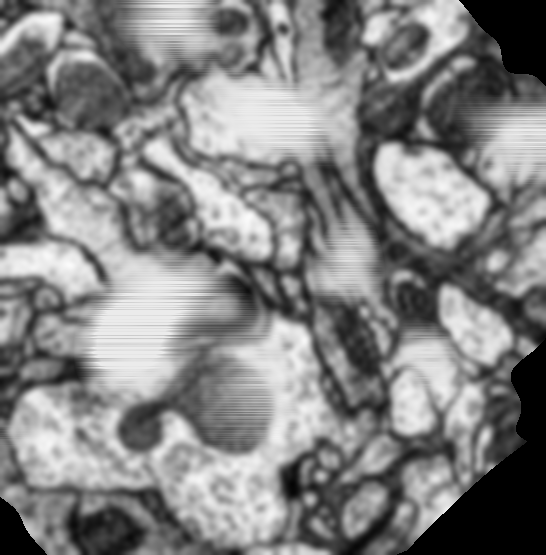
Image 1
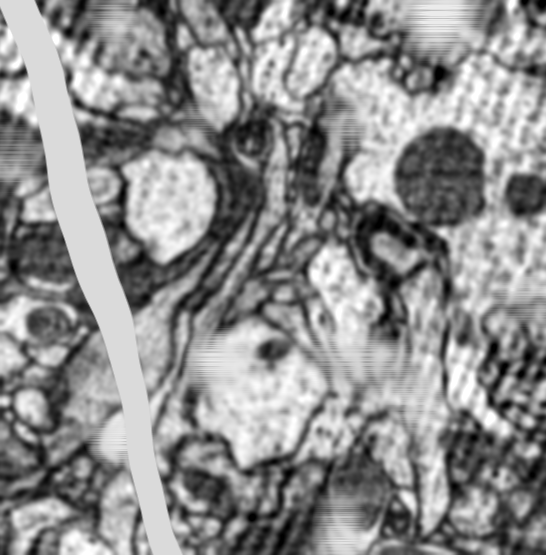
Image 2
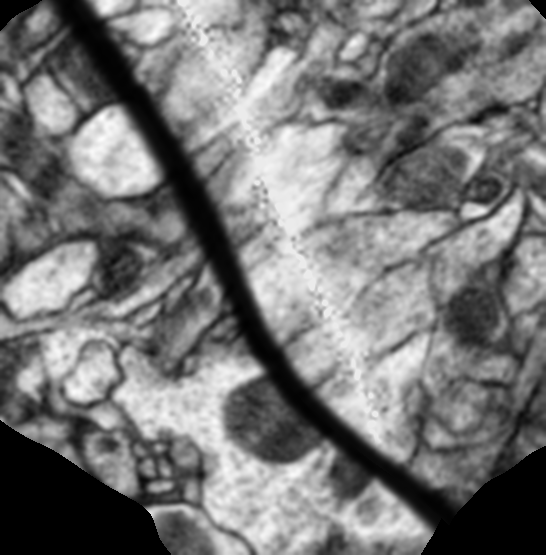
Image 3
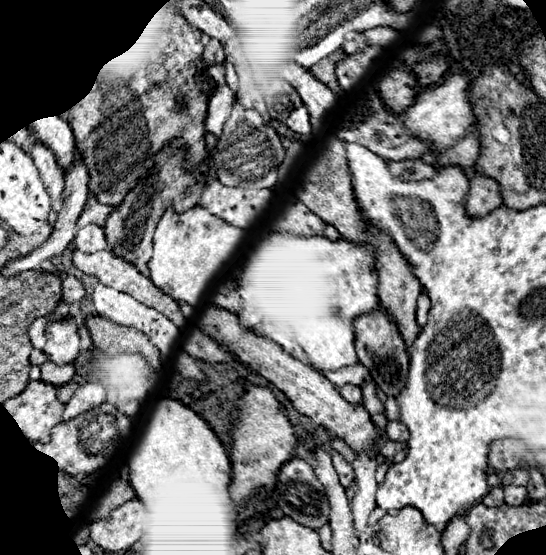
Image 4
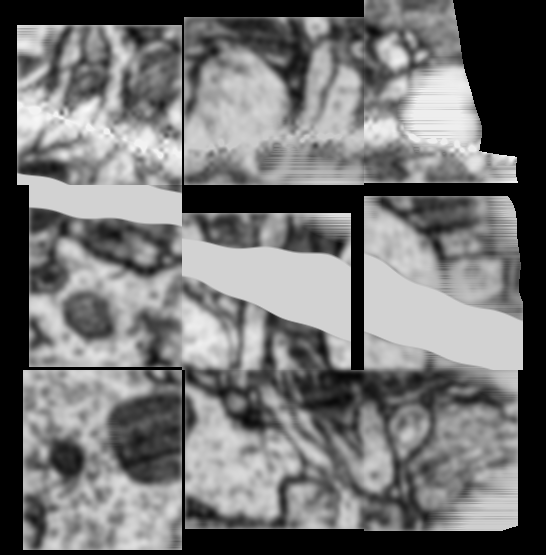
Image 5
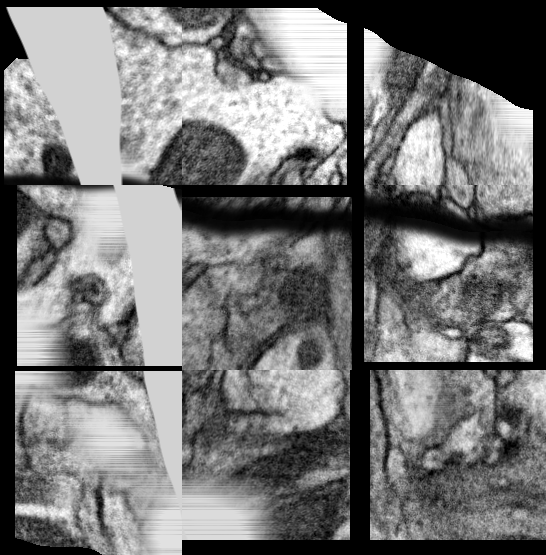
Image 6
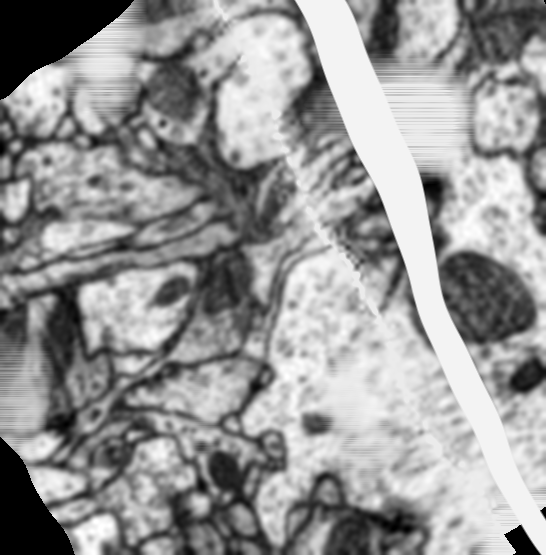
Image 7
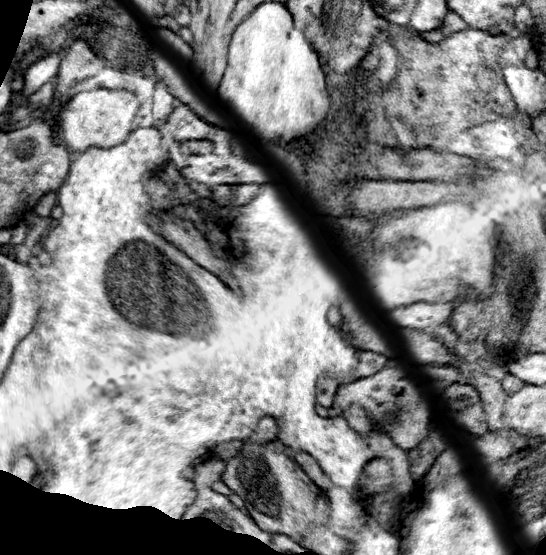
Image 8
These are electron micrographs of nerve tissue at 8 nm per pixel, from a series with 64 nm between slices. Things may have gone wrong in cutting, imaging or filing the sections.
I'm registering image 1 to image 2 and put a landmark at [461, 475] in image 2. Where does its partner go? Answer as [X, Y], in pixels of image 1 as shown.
[13, 194]

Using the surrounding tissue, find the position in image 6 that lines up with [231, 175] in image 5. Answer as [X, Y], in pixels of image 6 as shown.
[280, 327]

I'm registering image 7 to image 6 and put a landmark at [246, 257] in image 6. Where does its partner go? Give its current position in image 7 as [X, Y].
[268, 328]

